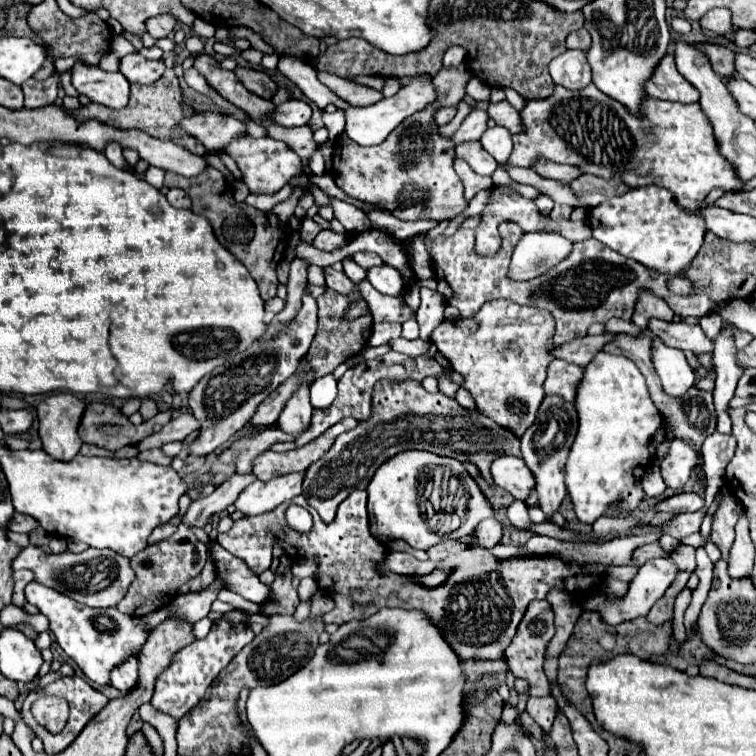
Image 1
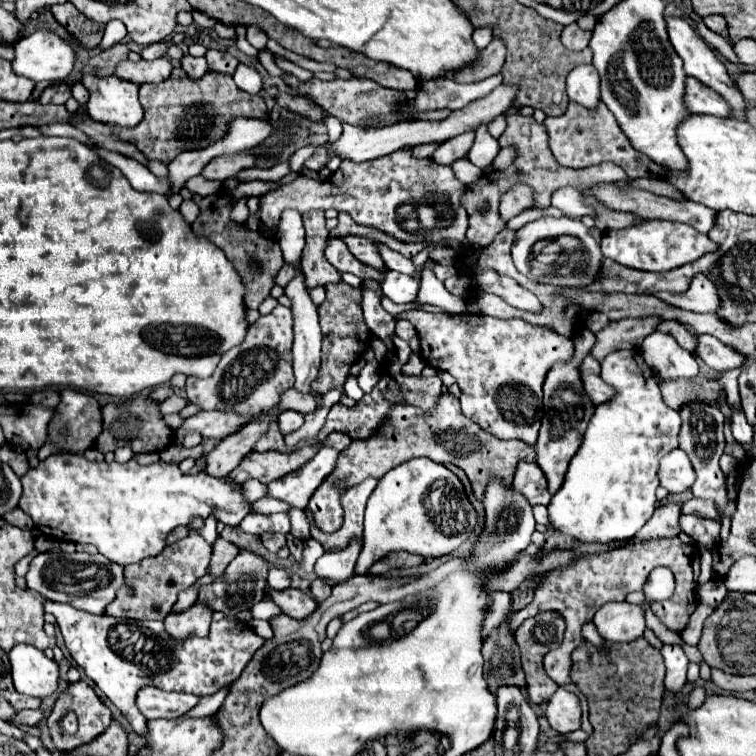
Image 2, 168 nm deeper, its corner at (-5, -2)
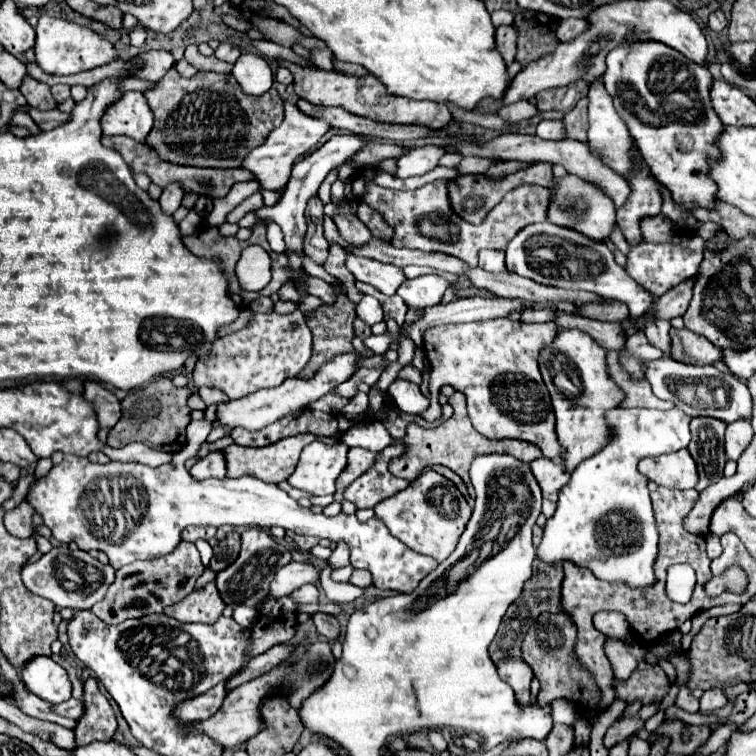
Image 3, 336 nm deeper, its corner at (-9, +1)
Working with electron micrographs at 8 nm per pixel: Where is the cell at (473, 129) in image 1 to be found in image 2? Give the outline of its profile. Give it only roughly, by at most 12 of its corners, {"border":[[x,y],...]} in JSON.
{"border":[[461,133],[445,141],[431,159],[451,165],[465,157],[475,133]]}

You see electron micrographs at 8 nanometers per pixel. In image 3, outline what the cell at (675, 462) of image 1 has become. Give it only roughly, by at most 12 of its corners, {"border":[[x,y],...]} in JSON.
{"border":[[685,448],[639,460],[639,472],[665,488],[697,484],[697,466]]}

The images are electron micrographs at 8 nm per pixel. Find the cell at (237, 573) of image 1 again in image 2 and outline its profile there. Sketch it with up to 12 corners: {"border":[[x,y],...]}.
{"border":[[299,589],[273,591],[271,599],[285,615],[303,619],[317,607]]}

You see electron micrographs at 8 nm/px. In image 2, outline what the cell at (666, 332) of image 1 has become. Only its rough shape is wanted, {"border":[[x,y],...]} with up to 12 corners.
{"border":[[695,335],[695,357],[713,371],[735,369],[741,353],[711,335]]}

